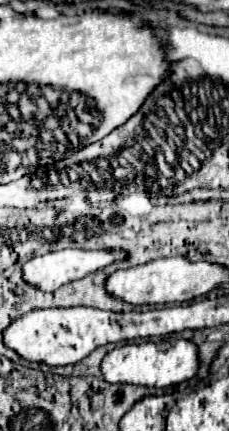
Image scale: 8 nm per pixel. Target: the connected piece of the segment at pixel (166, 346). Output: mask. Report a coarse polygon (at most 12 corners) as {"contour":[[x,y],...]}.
{"contour":[[187,339],[127,343],[101,363],[103,379],[143,387],[197,375]]}

